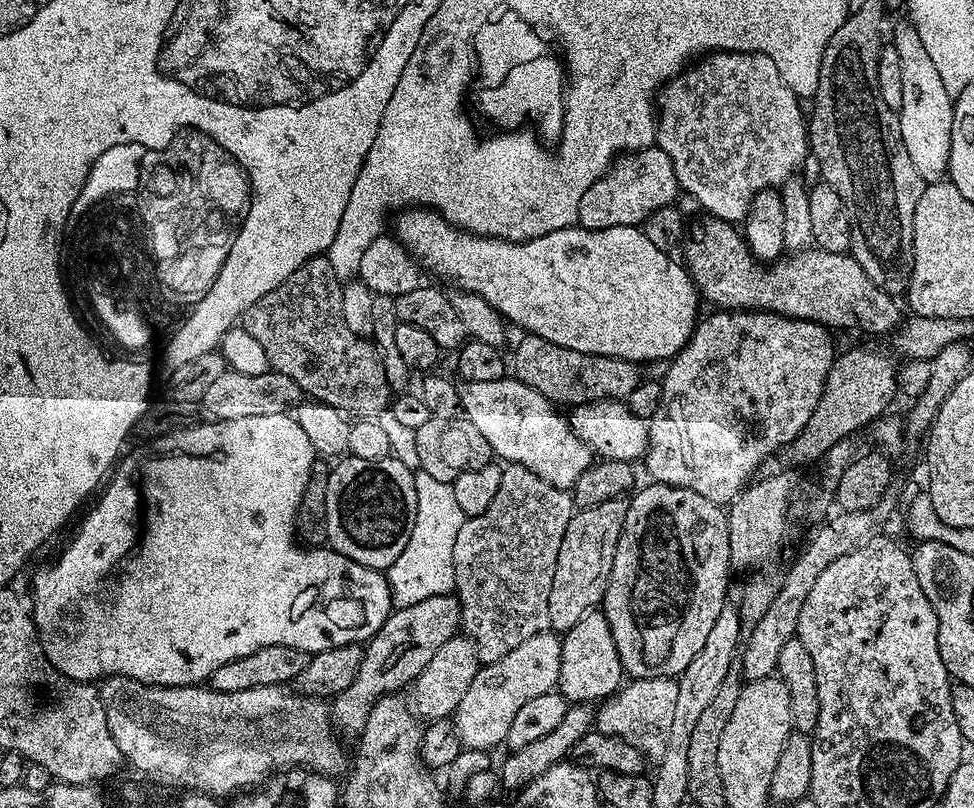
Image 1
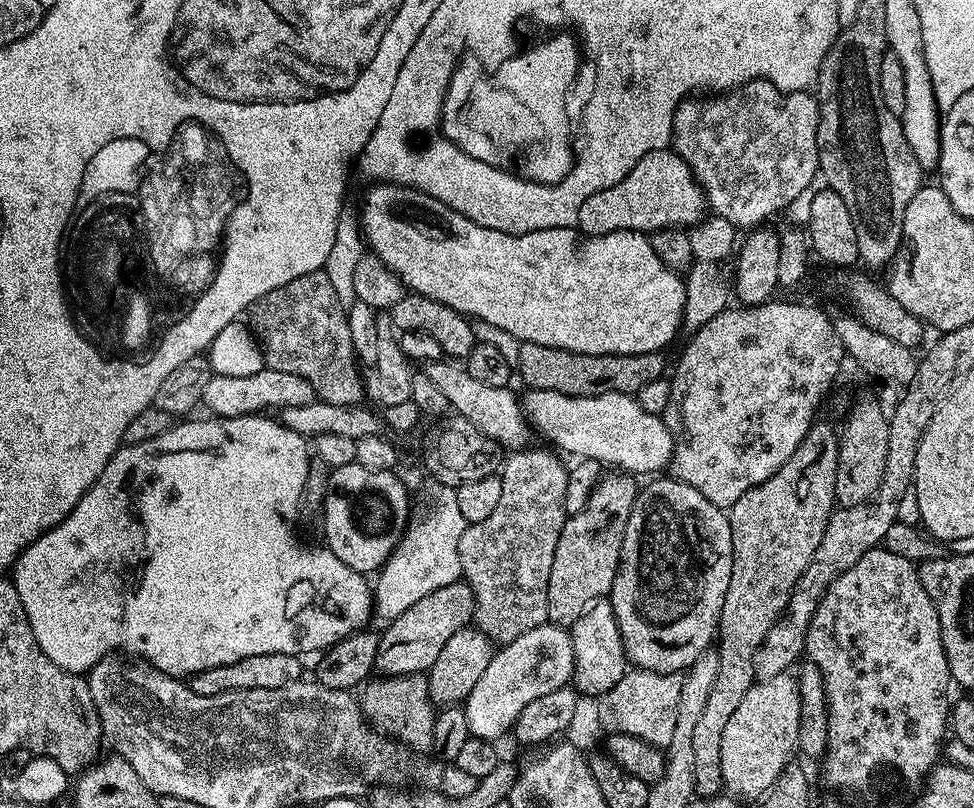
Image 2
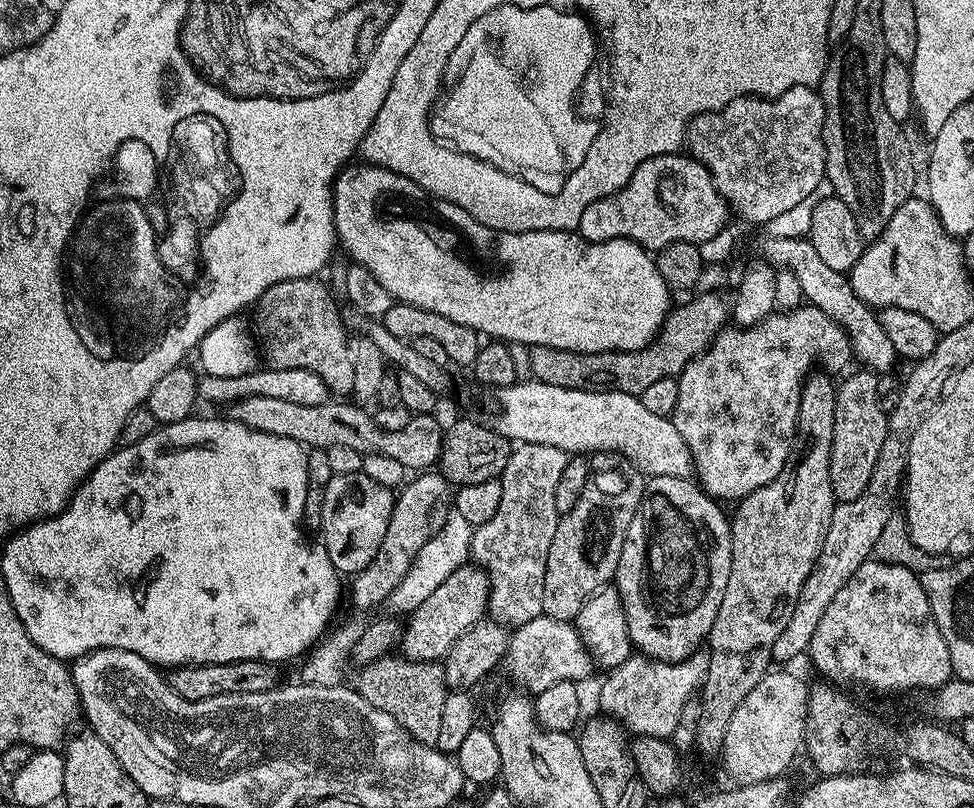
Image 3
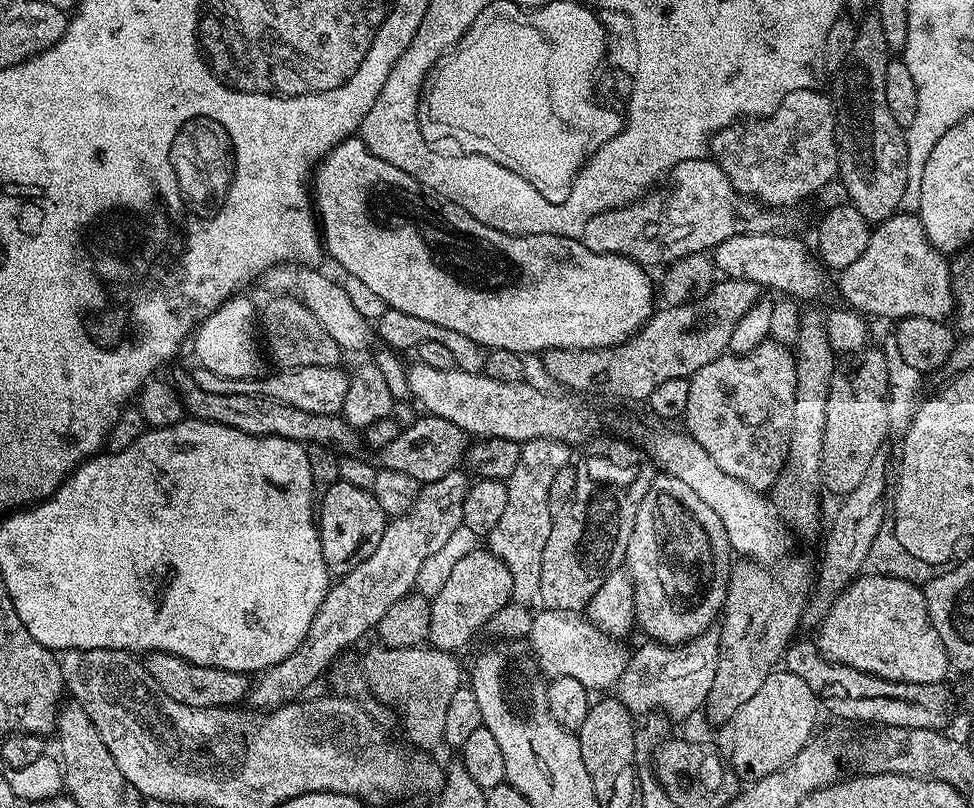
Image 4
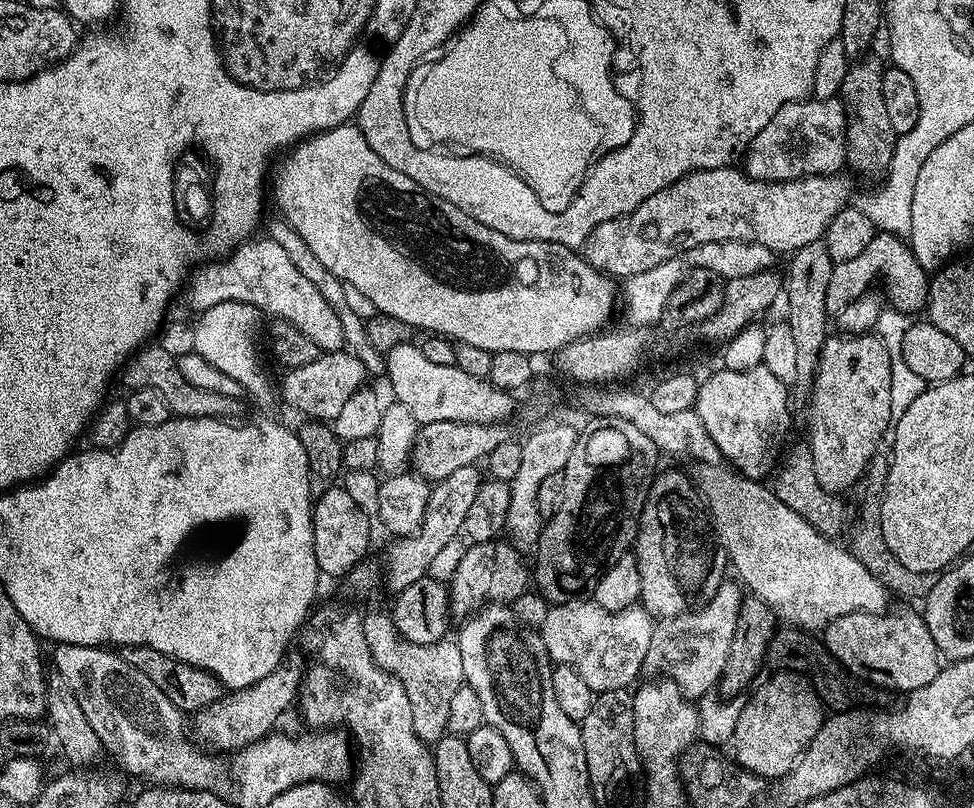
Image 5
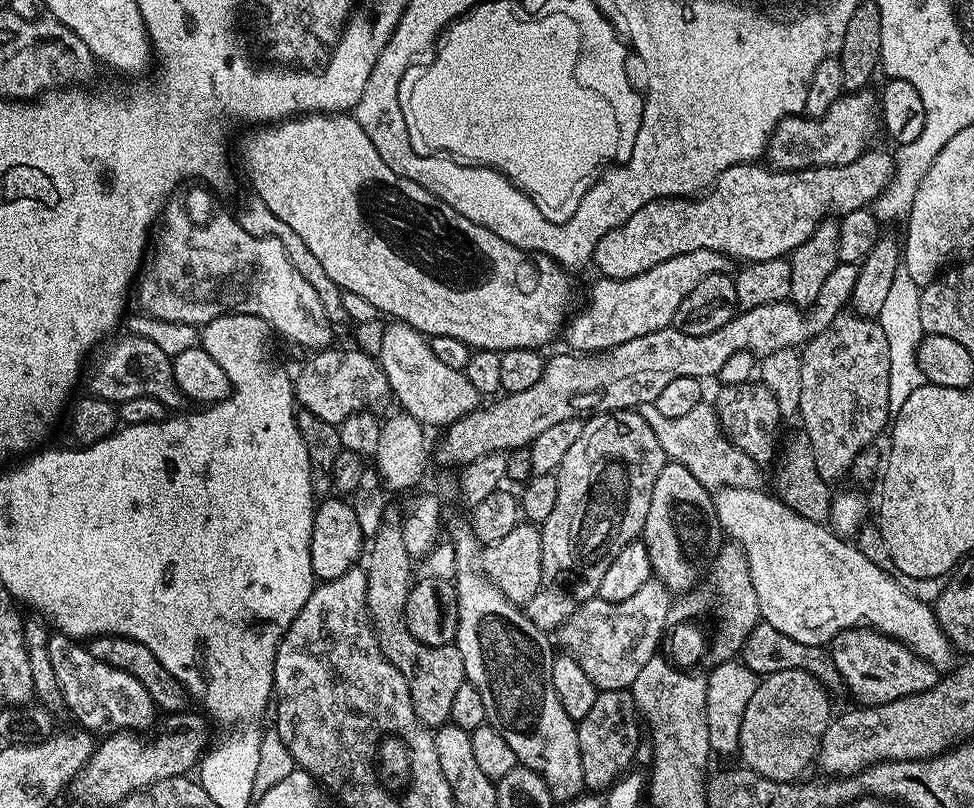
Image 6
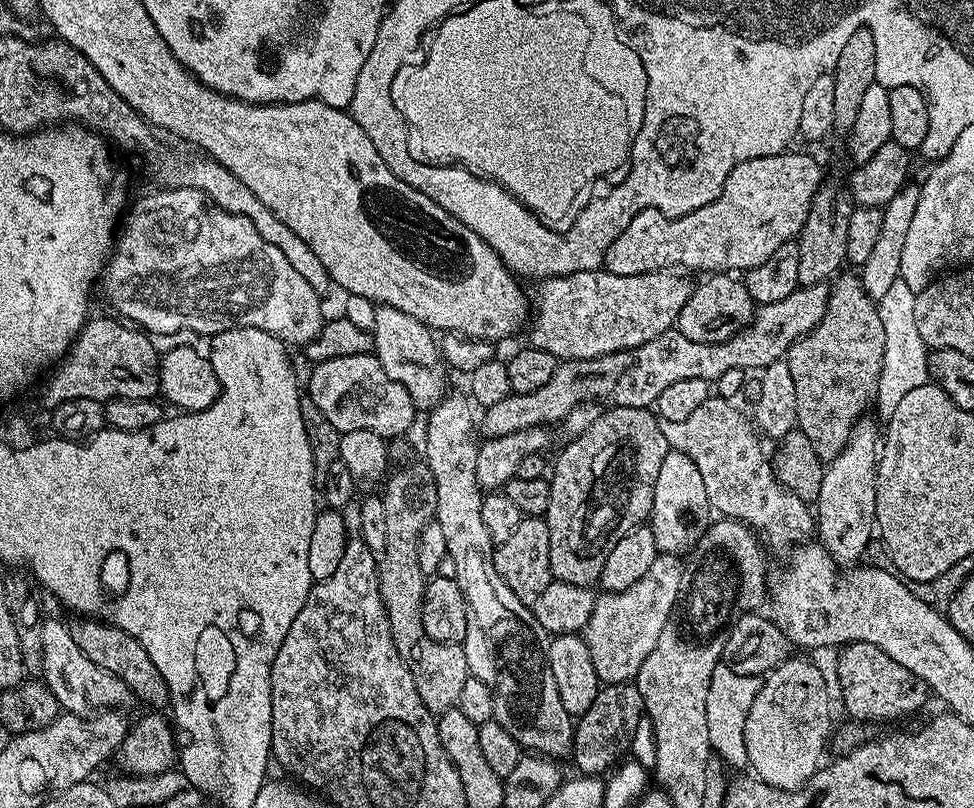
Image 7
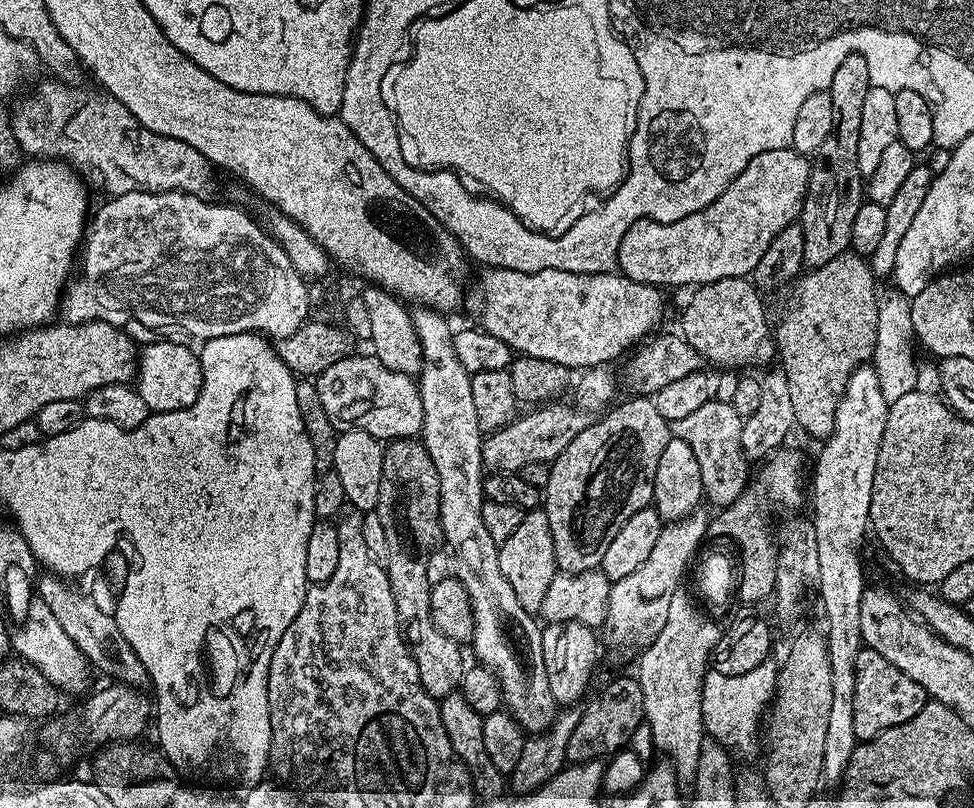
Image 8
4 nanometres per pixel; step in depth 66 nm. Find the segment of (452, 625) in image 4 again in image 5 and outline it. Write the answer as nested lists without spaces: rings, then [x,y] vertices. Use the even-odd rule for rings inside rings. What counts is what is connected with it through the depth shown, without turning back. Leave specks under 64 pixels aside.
[[[499,539],[481,544],[469,543],[462,554],[462,560],[448,584],[448,607],[451,615],[467,618],[480,611],[481,608],[493,602],[511,602],[516,600],[521,594],[529,591],[530,588],[530,568],[524,565],[521,549],[515,543],[503,542]]]

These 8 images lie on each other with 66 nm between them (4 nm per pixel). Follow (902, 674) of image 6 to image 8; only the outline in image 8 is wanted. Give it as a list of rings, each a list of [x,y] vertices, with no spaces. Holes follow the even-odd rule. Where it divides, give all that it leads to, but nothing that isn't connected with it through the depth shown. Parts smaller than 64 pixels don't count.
[[[873,648],[860,649],[854,666],[854,734],[857,741],[873,740],[882,730],[910,722],[926,702],[926,693],[914,678],[906,678],[898,666],[886,662]]]

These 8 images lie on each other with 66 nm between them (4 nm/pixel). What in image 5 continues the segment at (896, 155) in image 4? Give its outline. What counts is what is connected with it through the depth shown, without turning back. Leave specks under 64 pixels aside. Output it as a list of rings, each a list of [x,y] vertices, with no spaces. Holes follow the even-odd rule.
[[[873,54],[865,55],[849,63],[846,78],[842,78],[839,100],[844,103],[844,113],[848,115],[848,159],[847,167],[861,172],[864,176],[887,173],[892,155],[898,143],[896,131],[890,126],[886,115],[886,102],[882,99],[882,74],[885,65]]]

